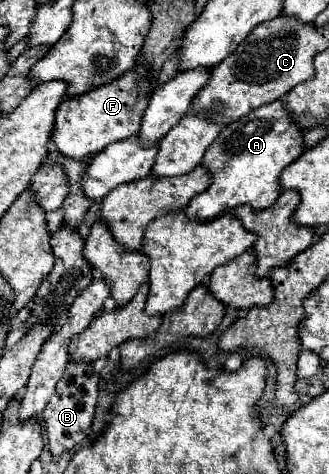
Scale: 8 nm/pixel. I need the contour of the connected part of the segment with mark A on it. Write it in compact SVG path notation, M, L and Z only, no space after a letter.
M283 100L265 104L249 112L237 122L231 122L205 152L203 166L209 168L213 184L205 192L191 198L191 202L187 204L187 216L191 220L211 220L241 204L249 204L253 206L253 210L273 206L273 202L281 194L281 172L291 162L295 162L303 152L303 132L297 130L297 126L293 126L293 118L285 114Z

